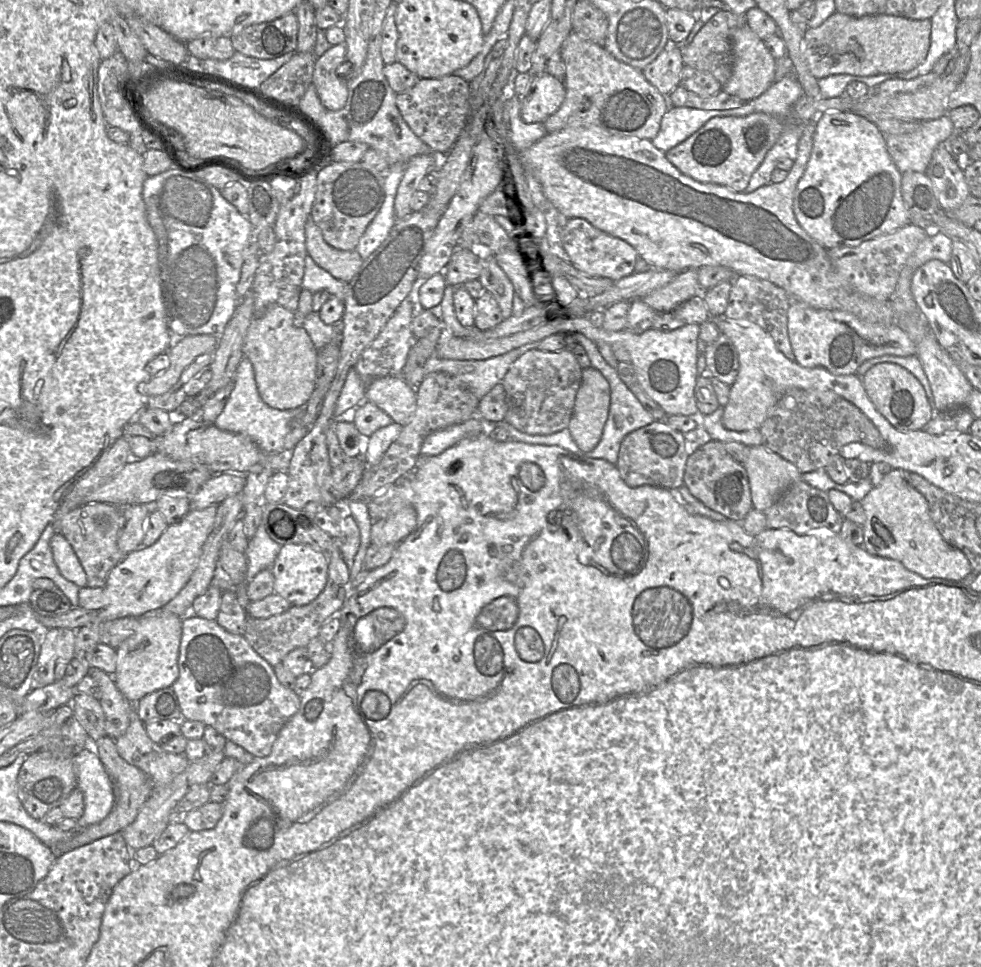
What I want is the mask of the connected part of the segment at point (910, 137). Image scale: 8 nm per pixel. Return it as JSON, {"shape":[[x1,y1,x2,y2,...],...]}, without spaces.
{"shape":[[945,114,934,120,921,121,912,133,885,135,886,147,898,170,926,173,936,147,954,135,954,127]]}

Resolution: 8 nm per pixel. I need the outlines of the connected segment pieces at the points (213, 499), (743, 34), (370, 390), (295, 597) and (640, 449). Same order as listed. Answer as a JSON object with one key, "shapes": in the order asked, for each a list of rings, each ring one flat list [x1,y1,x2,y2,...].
{"shapes":[[[224,471,212,475,194,495,189,497,189,511,218,505,226,498,240,493,246,482,246,474]],[[746,24,738,26,732,37,732,72,721,91,747,102,761,96,775,81,775,59,761,40]],[[400,376,381,377,366,385,365,401,375,404,404,427,410,423,416,410,416,389]],[[308,544,283,545,270,569,274,577,274,593,293,606,303,606,315,600,324,589,328,577,328,557]],[[655,420,625,436,616,467,630,487,651,485,677,490,684,485,685,466,691,453,692,449,689,449,689,442,683,432,670,426,666,420]]]}

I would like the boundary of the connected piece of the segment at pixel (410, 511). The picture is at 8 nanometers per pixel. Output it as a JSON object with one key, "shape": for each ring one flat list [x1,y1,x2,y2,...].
{"shape":[[406,506,389,517,373,521,371,543,379,546,399,544,416,527,417,513,412,506]]}

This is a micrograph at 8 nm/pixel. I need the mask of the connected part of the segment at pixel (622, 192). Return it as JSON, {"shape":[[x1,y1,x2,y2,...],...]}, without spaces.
{"shape":[[814,121,803,124,803,132,797,144,797,157,793,161,793,166,783,182,776,184,769,183,751,193,735,192,725,186,702,183,692,179,673,166,668,161,666,154,657,149,650,140,636,137,605,135,599,131,593,131,585,127,568,127,558,132,547,133,528,149,522,151,520,155,522,158,522,166,533,172,536,179,540,182,546,198,562,215,566,218,583,218,597,229,626,241,637,251,638,257,643,258,649,265,654,267,654,269,665,269,680,273,687,269,699,269,704,266,724,266,733,270,736,275,756,277,769,281,784,289,792,300,803,302,815,309,847,311,861,320,870,323,895,323,895,312,890,300,877,300,866,297,849,288,843,288,834,282,834,272,828,258,827,250,809,236,801,228,795,218,793,212,793,196,797,183,802,177,810,158,814,131]]}

